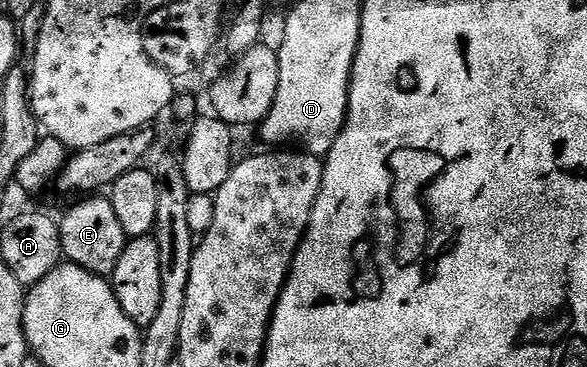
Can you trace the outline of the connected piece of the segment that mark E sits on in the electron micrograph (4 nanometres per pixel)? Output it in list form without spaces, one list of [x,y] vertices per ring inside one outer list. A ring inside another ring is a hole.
[[[90,195],[82,200],[86,201],[72,206],[60,217],[58,230],[62,236],[63,258],[69,264],[79,265],[84,271],[109,278],[126,246],[126,232],[124,227],[120,227],[120,219],[116,219],[116,211],[112,211],[109,196]]]

